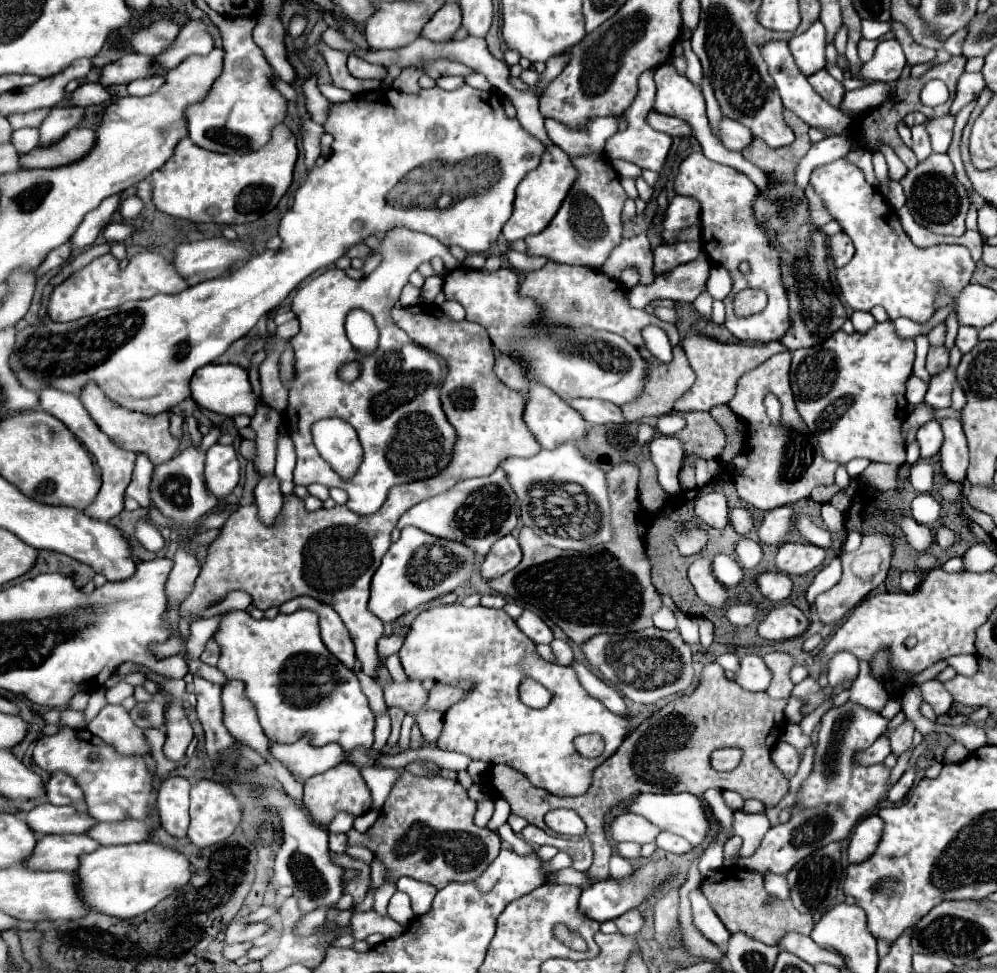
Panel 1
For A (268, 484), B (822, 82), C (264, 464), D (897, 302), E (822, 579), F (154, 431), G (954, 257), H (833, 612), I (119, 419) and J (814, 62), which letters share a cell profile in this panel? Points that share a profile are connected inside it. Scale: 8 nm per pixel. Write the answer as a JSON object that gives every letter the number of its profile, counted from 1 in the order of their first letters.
{"A":1,"B":2,"C":3,"D":4,"E":5,"F":6,"G":4,"H":7,"I":6,"J":8}

